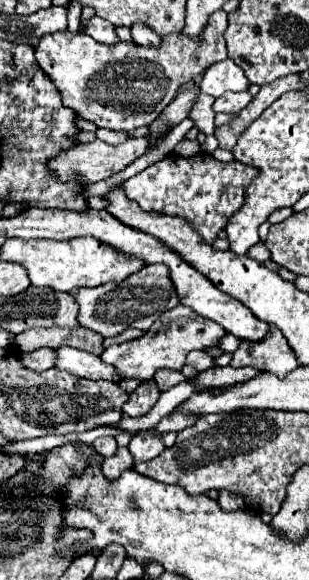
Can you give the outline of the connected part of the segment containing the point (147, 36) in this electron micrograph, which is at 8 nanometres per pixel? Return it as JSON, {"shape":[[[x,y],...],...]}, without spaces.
{"shape":[[[136,23],[132,25],[132,39],[136,45],[142,45],[142,47],[160,47],[160,37],[150,29],[146,27],[144,23]]]}

